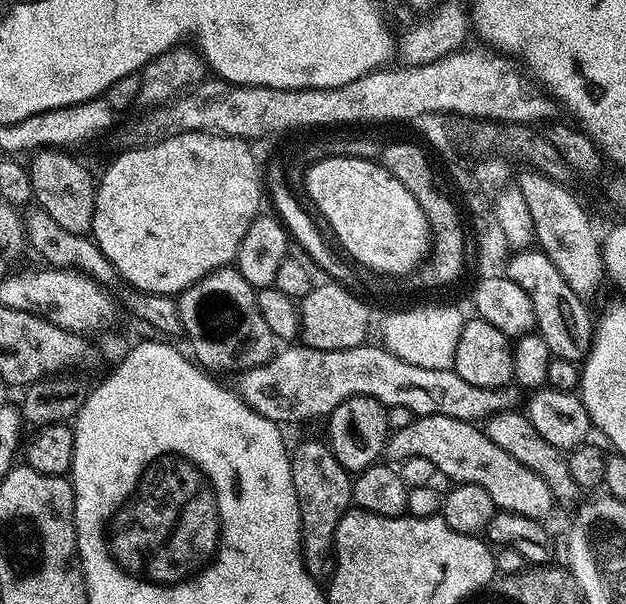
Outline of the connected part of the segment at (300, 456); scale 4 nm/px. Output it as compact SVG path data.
M309 439L297 448L294 446L289 464L301 514L301 556L305 559L305 568L311 578L325 585L333 578L335 529L353 503L353 479L337 460L328 442L322 440L320 443L317 439Z

